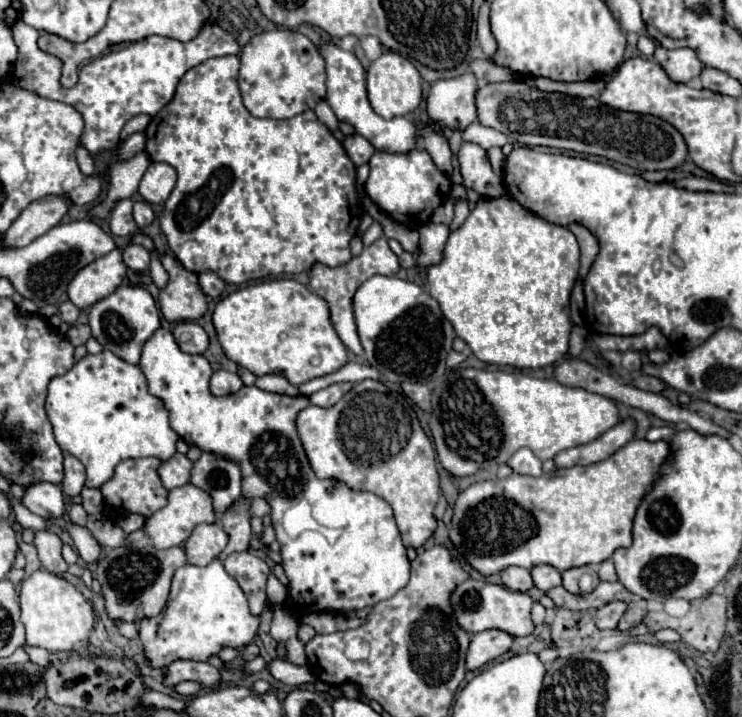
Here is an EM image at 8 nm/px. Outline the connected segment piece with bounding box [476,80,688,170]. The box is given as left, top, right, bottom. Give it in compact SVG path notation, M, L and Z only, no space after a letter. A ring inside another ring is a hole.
M522 80L486 84L476 94L478 120L526 146L550 146L604 156L638 170L674 170L688 154L682 134L656 116L614 110L598 98L542 92Z

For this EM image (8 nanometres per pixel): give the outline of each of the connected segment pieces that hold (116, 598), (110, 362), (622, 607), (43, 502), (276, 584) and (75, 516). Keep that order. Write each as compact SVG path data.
M142 540L138 544L104 548L98 564L94 566L94 576L102 586L108 618L122 622L140 622L144 618L158 616L166 606L172 574L184 564L186 554L180 546L156 550L150 542Z
M104 350L102 354L96 356L86 354L82 360L78 360L72 366L72 370L68 370L64 376L54 378L48 386L46 412L54 426L54 436L62 452L76 456L84 464L88 488L100 488L104 482L108 482L114 476L116 464L126 458L154 456L160 460L168 460L176 452L178 436L170 428L168 410L164 408L160 398L148 392L146 378L140 366L132 366L116 358L116 354L112 354L110 350Z
M616 600L616 602L610 602L608 606L602 606L600 610L596 610L596 626L602 630L604 628L616 628L622 614L626 612L626 606L628 606L626 602Z
M40 482L40 486L32 486L32 490L26 490L22 504L32 512L46 520L50 518L62 518L66 512L64 496L60 486Z
M272 573L269 574L266 584L267 600L271 604L283 603L287 598L286 586Z
M74 504L74 506L68 510L68 516L70 516L72 524L78 524L78 526L84 526L84 524L86 524L86 510L82 508L82 504Z

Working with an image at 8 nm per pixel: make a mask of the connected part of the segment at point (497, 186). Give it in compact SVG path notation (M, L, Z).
M462 142L458 152L464 186L476 190L484 198L500 198L504 196L504 180L492 172L488 154L482 146L472 142Z

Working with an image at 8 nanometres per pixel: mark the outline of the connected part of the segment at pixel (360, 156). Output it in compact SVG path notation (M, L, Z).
M352 134L352 136L346 136L344 142L342 142L346 154L350 156L350 160L354 162L354 166L362 166L368 162L368 158L376 152L376 148L360 134Z

